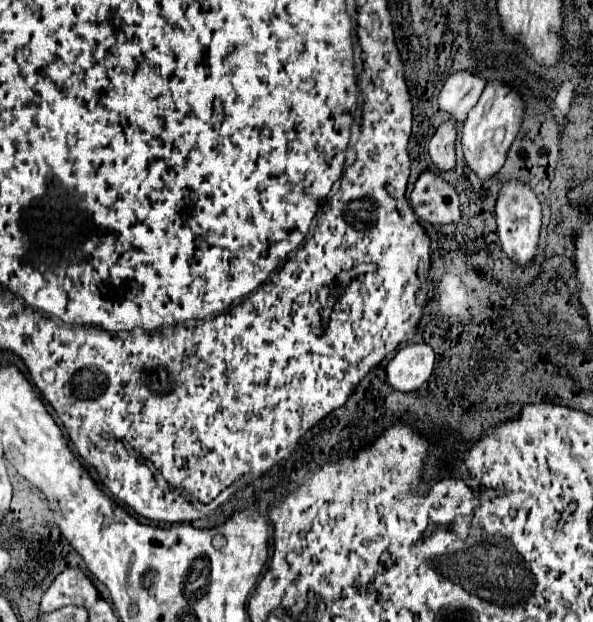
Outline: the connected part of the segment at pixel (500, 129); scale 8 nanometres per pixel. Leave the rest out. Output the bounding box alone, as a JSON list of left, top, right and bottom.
[462,81,526,179]

